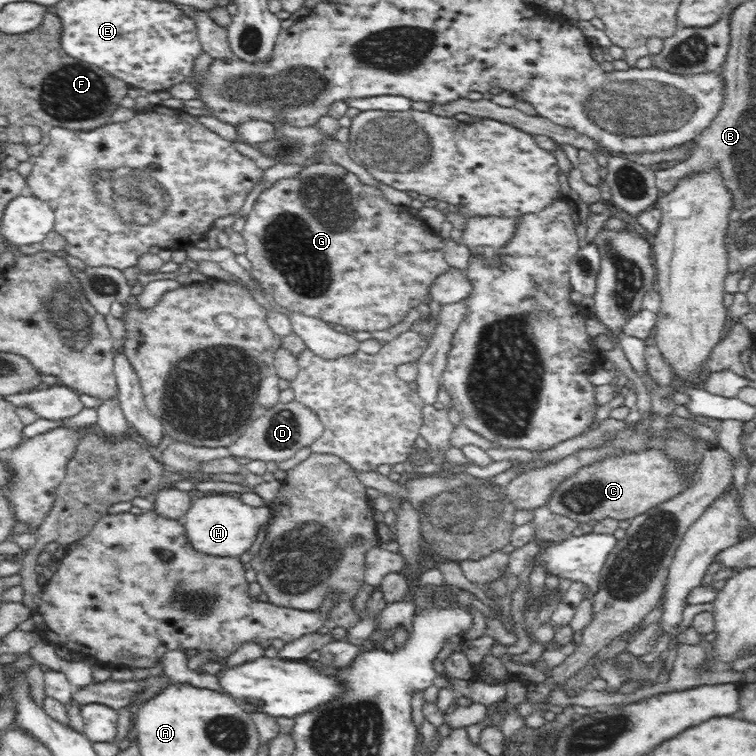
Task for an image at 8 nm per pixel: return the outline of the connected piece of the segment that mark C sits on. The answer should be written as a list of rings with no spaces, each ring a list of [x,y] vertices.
[[[661,449],[622,452],[622,455],[606,456],[584,465],[578,472],[566,477],[556,486],[546,505],[554,514],[580,523],[593,523],[602,518],[626,520],[678,496],[699,475],[698,465],[685,459],[671,458]]]

